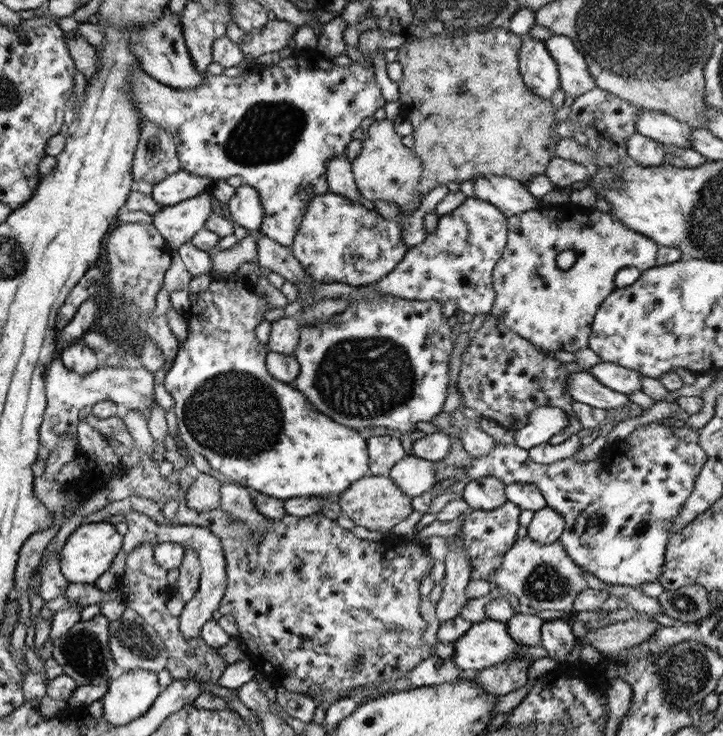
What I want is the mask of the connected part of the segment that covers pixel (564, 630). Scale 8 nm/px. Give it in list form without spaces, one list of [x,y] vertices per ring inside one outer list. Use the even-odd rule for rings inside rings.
[[[559,619],[544,621],[540,629],[540,645],[551,660],[557,665],[565,660],[565,656],[575,648],[576,637],[573,636],[569,624]]]

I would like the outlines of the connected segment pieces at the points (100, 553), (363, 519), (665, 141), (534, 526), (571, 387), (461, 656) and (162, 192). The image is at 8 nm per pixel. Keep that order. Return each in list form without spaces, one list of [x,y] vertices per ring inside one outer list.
[[[105,521],[79,525],[67,538],[59,552],[59,567],[68,583],[91,584],[109,569],[115,556],[120,552],[122,536],[113,525]]]
[[[386,475],[358,478],[340,494],[338,504],[341,512],[345,513],[356,526],[386,534],[412,512],[410,499],[402,494]]]
[[[639,109],[635,113],[636,132],[663,145],[688,148],[691,126],[679,122],[668,114],[649,109]]]
[[[545,506],[533,514],[527,526],[526,536],[541,545],[549,545],[559,539],[563,528],[564,521],[561,514]]]
[[[587,370],[569,373],[565,377],[565,386],[573,401],[588,404],[593,408],[602,408],[604,411],[630,402],[626,394],[603,386]]]
[[[484,619],[470,625],[470,628],[455,641],[452,646],[452,659],[455,668],[465,671],[484,672],[487,667],[503,661],[509,661],[513,657],[521,657],[517,654],[519,644],[515,643],[507,633],[506,624],[495,620]]]
[[[179,169],[163,180],[155,183],[150,192],[153,201],[163,206],[177,204],[187,198],[197,196],[208,190],[214,179],[208,176],[197,176]]]

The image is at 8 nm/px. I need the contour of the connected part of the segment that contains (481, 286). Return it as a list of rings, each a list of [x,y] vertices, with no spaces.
[[[466,198],[450,213],[441,215],[433,232],[421,244],[408,248],[399,264],[385,278],[357,290],[370,288],[405,300],[453,300],[456,310],[471,316],[489,314],[495,294],[491,272],[503,252],[507,236],[507,218],[489,202]]]

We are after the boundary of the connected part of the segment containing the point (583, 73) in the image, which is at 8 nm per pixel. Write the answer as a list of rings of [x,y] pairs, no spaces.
[[[552,35],[544,44],[557,66],[558,88],[564,95],[577,98],[596,87],[589,75],[587,63],[569,38]]]

